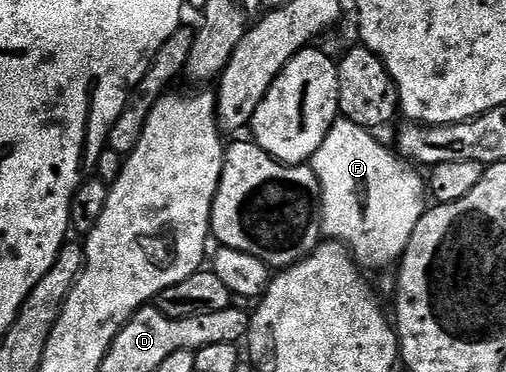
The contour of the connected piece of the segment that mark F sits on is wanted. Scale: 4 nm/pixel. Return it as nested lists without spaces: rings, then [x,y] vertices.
[[[337,119],[333,127],[329,127],[329,135],[321,139],[321,147],[317,147],[309,162],[321,187],[323,237],[347,246],[355,264],[367,271],[383,269],[391,264],[394,266],[402,258],[409,247],[409,239],[413,239],[413,230],[417,228],[417,223],[429,205],[424,178],[418,177],[414,173],[416,170],[401,159],[398,152],[390,148],[387,150],[375,137],[378,136],[370,129]]]

